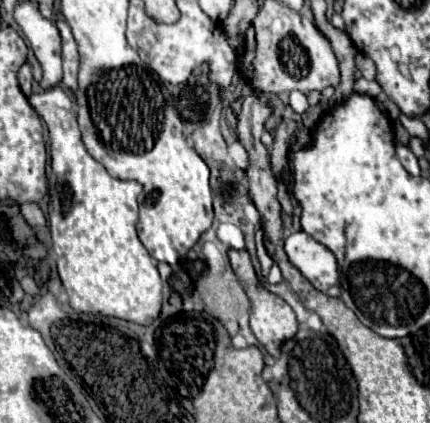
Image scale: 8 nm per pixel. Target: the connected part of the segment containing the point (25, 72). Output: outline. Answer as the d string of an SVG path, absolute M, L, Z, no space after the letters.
M24 62L18 70L18 82L20 82L20 88L26 96L32 94L32 66L28 62Z

